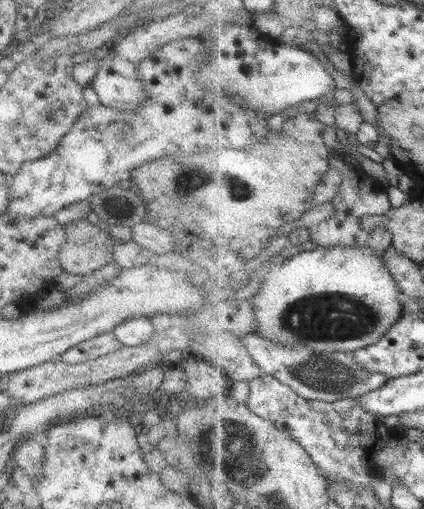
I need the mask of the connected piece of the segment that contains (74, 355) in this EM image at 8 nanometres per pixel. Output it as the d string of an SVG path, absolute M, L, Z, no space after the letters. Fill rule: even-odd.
M110 331L73 346L63 355L60 355L58 360L71 365L80 364L88 360L97 359L99 356L117 352L121 348L124 348L124 345Z

